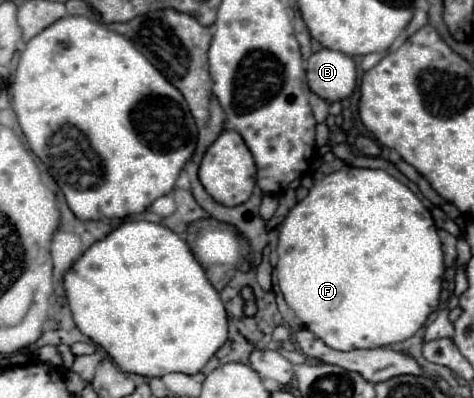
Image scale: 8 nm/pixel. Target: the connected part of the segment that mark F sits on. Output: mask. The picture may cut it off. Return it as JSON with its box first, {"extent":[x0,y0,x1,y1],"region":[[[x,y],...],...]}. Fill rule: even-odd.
{"extent":[277,166,443,351],"region":[[[347,166],[343,170],[331,172],[323,180],[319,180],[309,194],[297,202],[287,218],[281,224],[279,230],[279,242],[277,242],[277,278],[279,278],[279,290],[289,304],[289,308],[297,314],[297,318],[303,322],[307,330],[317,334],[327,346],[337,350],[349,351],[353,348],[379,348],[389,346],[393,342],[403,342],[411,338],[427,320],[427,316],[437,308],[441,286],[443,286],[443,252],[441,252],[441,240],[437,236],[437,226],[431,218],[431,212],[421,204],[421,200],[399,180],[389,176],[385,170],[369,170],[369,168],[353,168]]]}

